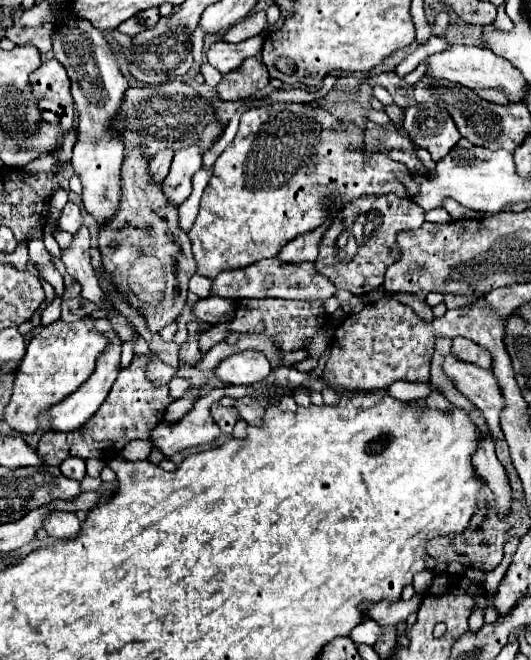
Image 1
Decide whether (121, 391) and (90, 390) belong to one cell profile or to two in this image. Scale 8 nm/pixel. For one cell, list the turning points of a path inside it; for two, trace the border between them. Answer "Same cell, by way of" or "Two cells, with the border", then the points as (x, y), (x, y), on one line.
Two cells, with the border (53, 430), (73, 432), (87, 424), (92, 419), (92, 416), (95, 416), (96, 410), (100, 408), (104, 400), (107, 400), (108, 394), (121, 370)

